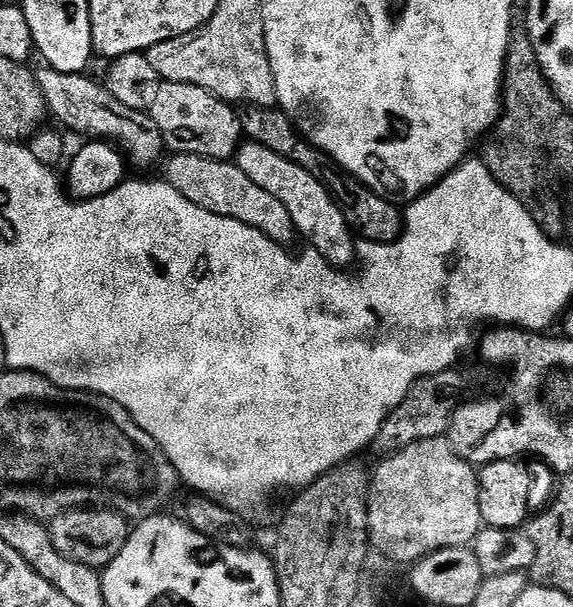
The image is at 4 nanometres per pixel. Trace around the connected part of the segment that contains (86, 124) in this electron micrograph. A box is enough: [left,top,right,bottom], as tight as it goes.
[36,66,163,168]

